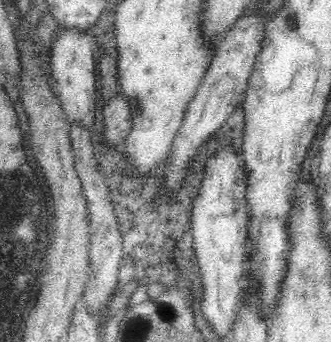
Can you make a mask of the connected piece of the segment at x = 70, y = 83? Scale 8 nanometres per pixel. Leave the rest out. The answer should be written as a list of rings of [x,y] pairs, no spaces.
[[[60,29],[58,31],[58,37],[52,45],[50,63],[51,70],[53,71],[53,77],[58,83],[58,90],[56,96],[60,100],[62,109],[67,115],[67,118],[71,123],[77,123],[84,129],[90,129],[90,131],[96,131],[96,103],[98,103],[98,91],[96,91],[96,59],[94,57],[98,55],[92,50],[90,45],[91,35],[89,33],[72,32]]]

